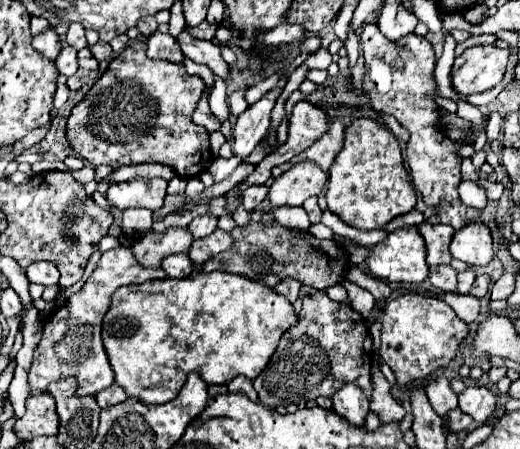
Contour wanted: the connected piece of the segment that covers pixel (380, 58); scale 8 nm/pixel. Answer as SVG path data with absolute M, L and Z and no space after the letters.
M363 25L359 39L365 57L365 97L375 111L393 115L411 133L405 149L407 165L411 169L413 187L421 193L423 203L427 207L435 207L439 221L451 225L453 229L463 229L467 223L477 221L479 209L463 205L457 193L457 187L461 183L461 159L455 155L455 151L461 145L449 141L435 125L439 119L439 105L433 101L437 95L437 85L433 79L435 53L431 43L413 33L403 37L399 43L393 43L377 29L377 25Z

